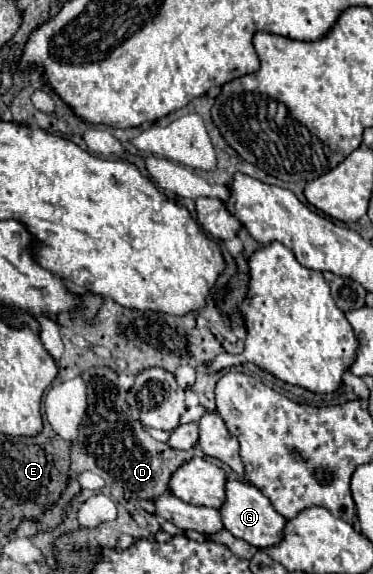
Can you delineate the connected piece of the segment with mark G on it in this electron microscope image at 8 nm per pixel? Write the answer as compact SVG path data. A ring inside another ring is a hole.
M229 479L227 481L227 501L219 513L221 513L223 525L227 531L231 531L237 539L243 539L257 549L263 549L263 547L267 549L267 547L279 545L283 541L283 535L285 535L283 529L285 529L287 519L283 515L279 515L273 509L271 501L253 485L245 485L241 481Z

